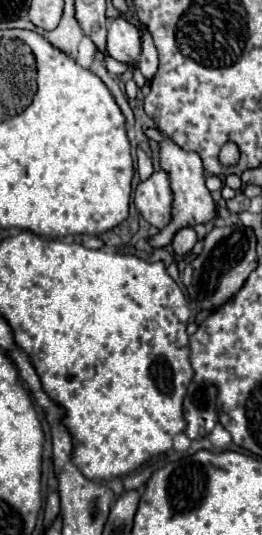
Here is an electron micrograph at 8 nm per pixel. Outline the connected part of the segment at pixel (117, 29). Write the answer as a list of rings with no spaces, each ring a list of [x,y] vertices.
[[[124,17],[114,19],[108,27],[108,55],[122,63],[134,63],[140,57],[140,49],[140,29]]]

